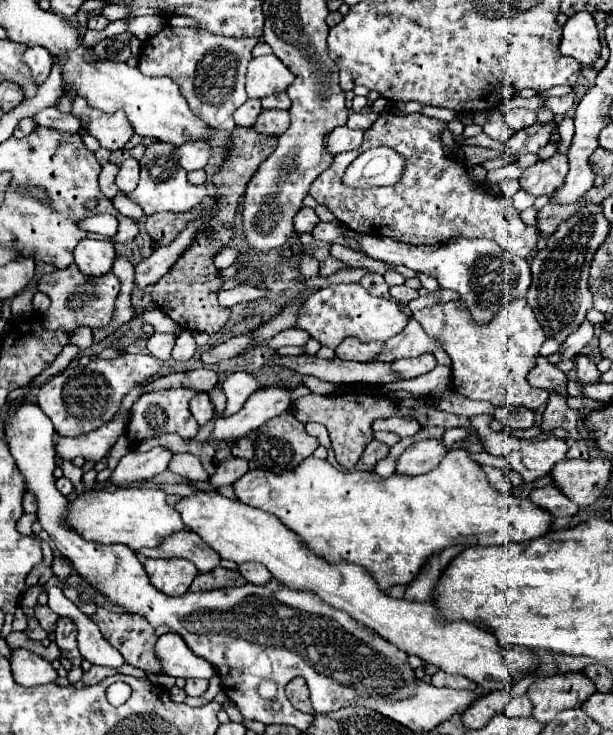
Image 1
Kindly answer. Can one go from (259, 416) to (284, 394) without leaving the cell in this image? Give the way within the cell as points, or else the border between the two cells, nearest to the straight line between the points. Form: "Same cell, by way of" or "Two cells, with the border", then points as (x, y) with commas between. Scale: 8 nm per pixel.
Same cell, by way of (262, 406)

